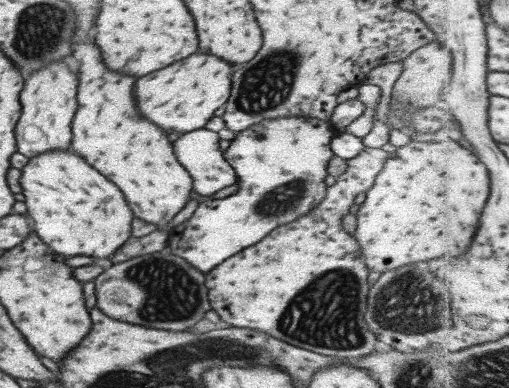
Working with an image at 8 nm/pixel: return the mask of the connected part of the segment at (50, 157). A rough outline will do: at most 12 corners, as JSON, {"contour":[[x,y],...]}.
{"contour":[[70,150],[19,169],[26,217],[54,252],[112,259],[122,192]]}

